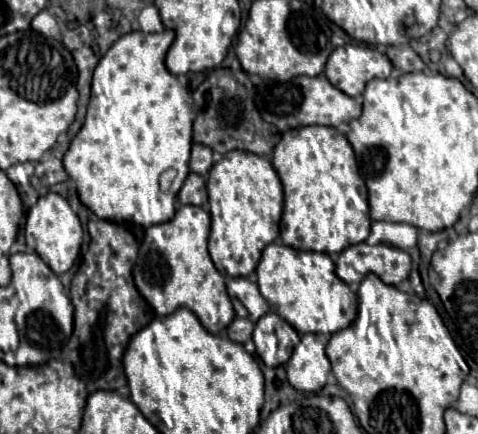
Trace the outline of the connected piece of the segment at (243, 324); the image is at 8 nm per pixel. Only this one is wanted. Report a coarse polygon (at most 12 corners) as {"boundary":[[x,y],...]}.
{"boundary":[[235,317],[227,335],[235,343],[247,343],[253,321]]}

